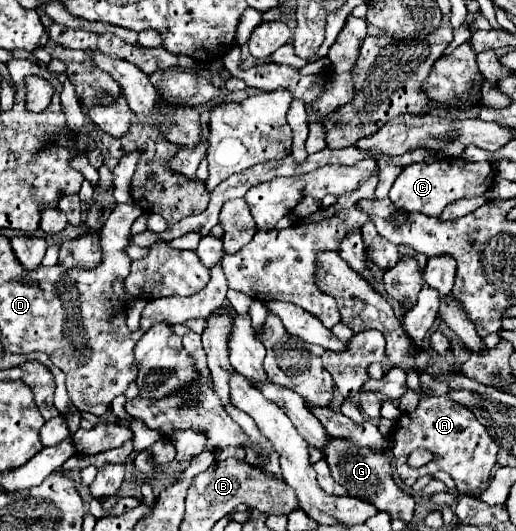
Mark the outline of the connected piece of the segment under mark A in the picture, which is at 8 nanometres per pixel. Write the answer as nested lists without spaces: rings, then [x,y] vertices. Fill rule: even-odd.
[[[406,370],[406,376],[408,376],[406,378],[408,388],[418,392],[420,402],[418,402],[418,408],[414,412],[404,412],[394,422],[394,430],[392,430],[394,446],[390,448],[390,452],[394,456],[396,474],[400,476],[400,480],[406,486],[412,486],[416,482],[416,478],[444,470],[454,478],[460,494],[478,494],[478,490],[486,488],[486,482],[490,478],[490,470],[496,464],[498,444],[490,438],[488,430],[476,420],[476,416],[466,406],[458,406],[456,402],[450,400],[448,394],[426,396],[418,384],[416,370]],[[418,448],[432,452],[434,458],[422,468],[412,468],[408,464],[408,456],[410,456],[410,452],[414,452]]]

